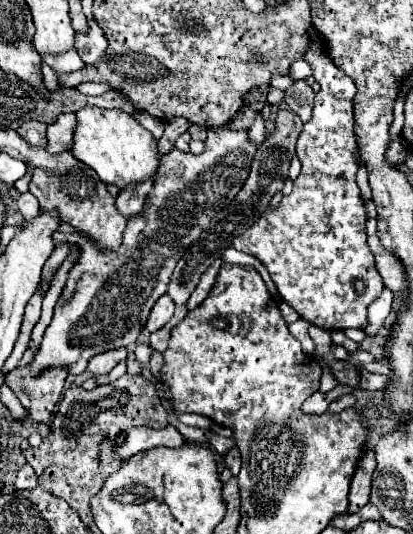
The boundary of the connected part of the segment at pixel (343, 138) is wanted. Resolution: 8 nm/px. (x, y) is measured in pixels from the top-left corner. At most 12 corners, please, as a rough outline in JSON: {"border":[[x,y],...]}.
{"border":[[353,80],[321,84],[301,174],[233,240],[325,330],[367,326],[383,280],[355,174]]}

